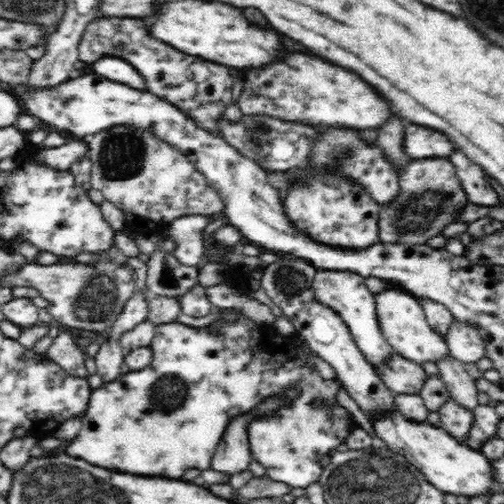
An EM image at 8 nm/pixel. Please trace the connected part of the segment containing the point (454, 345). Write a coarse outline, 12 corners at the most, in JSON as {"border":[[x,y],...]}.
{"border":[[454,320],[444,336],[449,354],[463,363],[485,356],[484,339]]}

